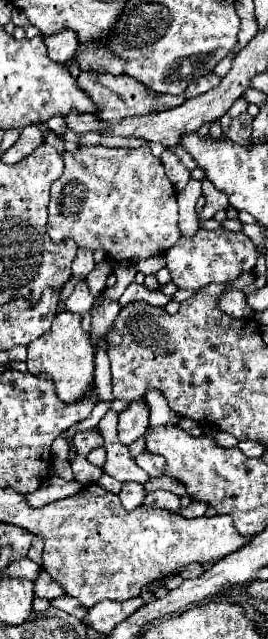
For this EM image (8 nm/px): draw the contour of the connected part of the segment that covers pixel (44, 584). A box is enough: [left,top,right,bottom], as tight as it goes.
[34,569,64,599]

